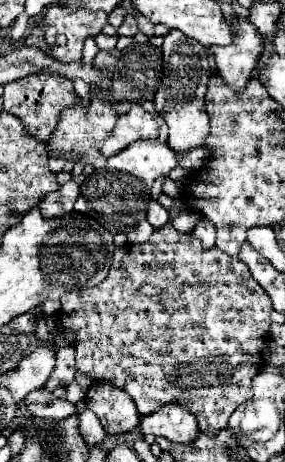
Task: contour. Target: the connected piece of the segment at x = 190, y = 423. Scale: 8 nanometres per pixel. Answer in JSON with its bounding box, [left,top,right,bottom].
[139,405,199,443]

